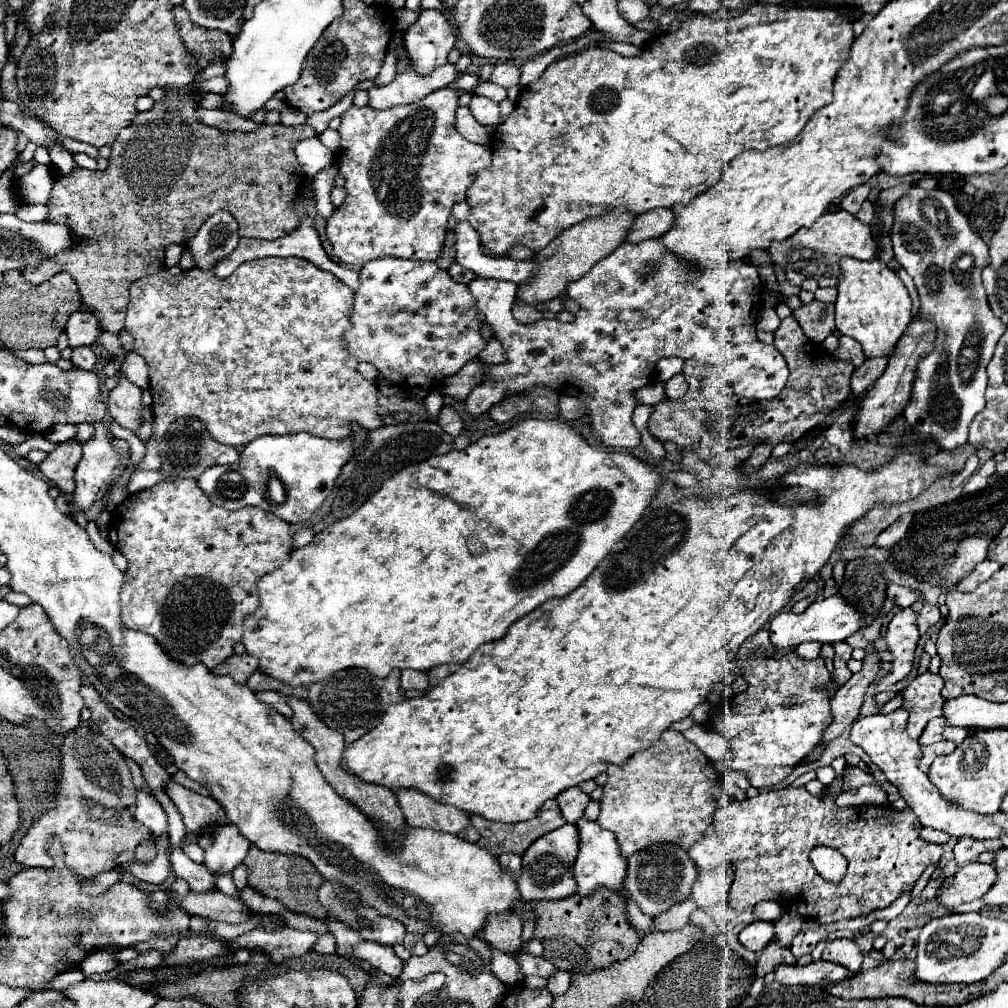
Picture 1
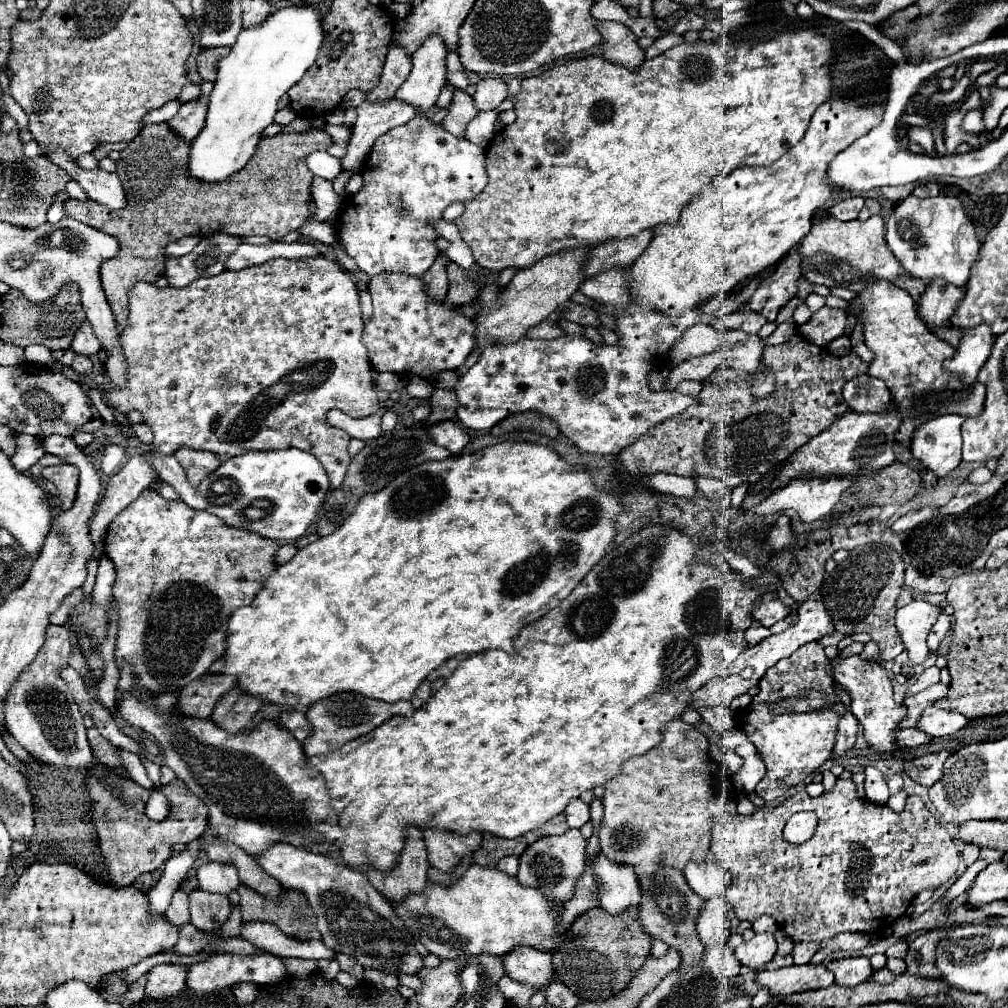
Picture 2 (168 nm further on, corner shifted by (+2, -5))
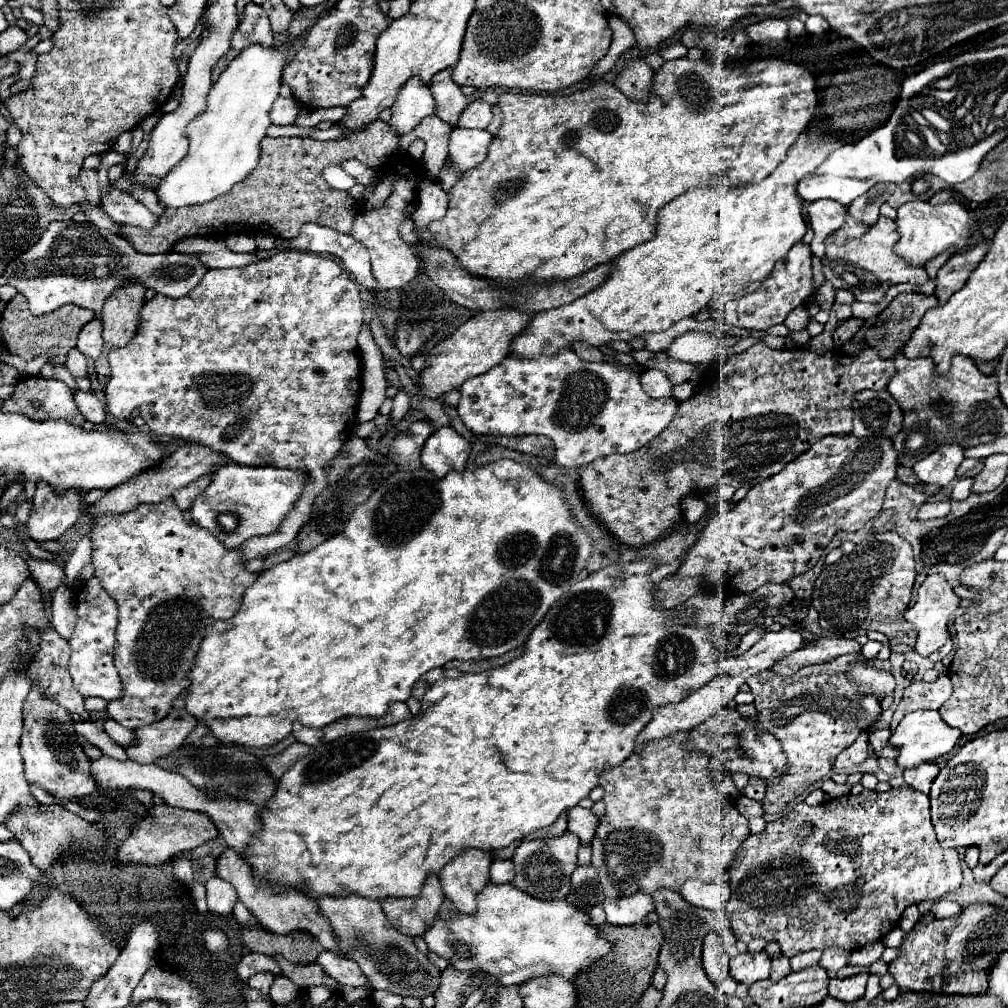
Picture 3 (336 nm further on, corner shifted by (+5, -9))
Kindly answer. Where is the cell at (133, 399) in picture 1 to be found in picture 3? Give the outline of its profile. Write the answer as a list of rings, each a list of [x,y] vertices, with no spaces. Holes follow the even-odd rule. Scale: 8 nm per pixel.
[[[69,220],[51,224],[37,244],[23,252],[23,256],[11,260],[11,264],[5,268],[5,280],[27,298],[29,310],[35,316],[57,310],[63,304],[77,304],[93,314],[101,314],[105,298],[127,278],[153,288],[157,294],[179,298],[191,292],[207,270],[209,268],[201,264],[199,256],[195,254],[139,254],[127,240],[111,230]]]

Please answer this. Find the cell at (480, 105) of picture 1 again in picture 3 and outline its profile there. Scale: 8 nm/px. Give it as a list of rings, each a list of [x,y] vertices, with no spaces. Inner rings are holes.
[[[453,128],[451,130],[451,140],[449,140],[449,158],[451,158],[451,166],[455,166],[455,170],[447,170],[439,174],[439,184],[445,192],[449,192],[455,182],[459,180],[459,176],[471,168],[475,168],[477,164],[481,164],[487,156],[489,144],[491,144],[493,136],[487,130],[481,128]]]

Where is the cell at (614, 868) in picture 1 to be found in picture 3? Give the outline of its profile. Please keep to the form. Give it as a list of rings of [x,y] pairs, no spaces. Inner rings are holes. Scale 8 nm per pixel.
[[[635,892],[635,896],[619,898],[619,900],[607,900],[603,902],[607,922],[615,926],[629,926],[641,922],[649,912],[653,912],[653,900],[651,896],[643,892]]]

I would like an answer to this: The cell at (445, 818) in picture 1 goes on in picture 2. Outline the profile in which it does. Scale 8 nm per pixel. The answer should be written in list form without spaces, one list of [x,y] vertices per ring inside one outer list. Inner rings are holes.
[[[426,828],[424,842],[430,864],[440,872],[452,872],[464,856],[474,854],[482,846],[482,834],[454,836],[452,832],[430,832]]]

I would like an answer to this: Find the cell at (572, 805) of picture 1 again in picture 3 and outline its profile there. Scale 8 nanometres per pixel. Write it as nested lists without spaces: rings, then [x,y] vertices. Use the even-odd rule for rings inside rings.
[[[573,806],[571,810],[567,810],[567,818],[569,818],[569,832],[579,836],[579,840],[583,844],[589,844],[595,836],[595,828],[597,828],[599,818],[593,816],[591,810],[581,808],[581,806]]]

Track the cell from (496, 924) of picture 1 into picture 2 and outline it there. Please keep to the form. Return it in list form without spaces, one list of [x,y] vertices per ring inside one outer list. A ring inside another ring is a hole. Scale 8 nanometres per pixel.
[[[516,948],[504,960],[506,974],[520,982],[528,984],[534,990],[546,990],[554,978],[554,964],[548,952],[538,952],[534,948]]]

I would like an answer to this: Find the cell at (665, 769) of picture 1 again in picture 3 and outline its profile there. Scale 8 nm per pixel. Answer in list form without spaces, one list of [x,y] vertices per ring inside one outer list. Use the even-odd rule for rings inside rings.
[[[675,732],[675,736],[663,740],[651,740],[643,744],[639,752],[633,752],[621,766],[605,770],[601,774],[601,786],[605,790],[605,814],[599,818],[599,828],[591,842],[593,866],[599,872],[599,882],[605,896],[629,896],[633,892],[651,894],[659,888],[679,890],[689,878],[705,882],[719,882],[725,878],[727,868],[739,848],[741,840],[747,838],[747,818],[741,816],[735,804],[725,798],[711,776],[711,758],[699,750],[687,750],[689,732]]]

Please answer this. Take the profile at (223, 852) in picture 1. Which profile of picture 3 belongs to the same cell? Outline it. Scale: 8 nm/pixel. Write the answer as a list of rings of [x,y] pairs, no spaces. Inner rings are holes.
[[[217,876],[207,880],[205,888],[207,888],[207,906],[209,906],[209,912],[221,914],[221,916],[231,914],[235,902],[237,902],[235,888],[231,888],[231,884],[227,884],[225,880],[219,880]]]

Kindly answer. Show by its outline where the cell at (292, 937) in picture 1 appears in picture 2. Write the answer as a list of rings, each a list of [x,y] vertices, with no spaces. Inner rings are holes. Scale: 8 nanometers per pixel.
[[[260,952],[258,956],[238,956],[238,954],[218,954],[208,958],[206,962],[190,966],[186,972],[186,988],[192,990],[194,994],[212,994],[222,988],[228,988],[238,982],[254,982],[254,984],[278,984],[286,978],[286,968],[282,958]]]

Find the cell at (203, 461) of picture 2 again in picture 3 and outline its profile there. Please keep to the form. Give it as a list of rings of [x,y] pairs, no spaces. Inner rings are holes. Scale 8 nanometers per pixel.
[[[209,474],[209,476],[199,476],[199,480],[193,480],[193,482],[187,484],[185,488],[177,490],[177,492],[173,494],[173,500],[177,502],[177,506],[179,506],[181,510],[189,510],[191,504],[193,504],[193,500],[195,500],[195,496],[197,496],[199,492],[203,492],[203,490],[209,486],[209,482],[211,482],[211,474]]]

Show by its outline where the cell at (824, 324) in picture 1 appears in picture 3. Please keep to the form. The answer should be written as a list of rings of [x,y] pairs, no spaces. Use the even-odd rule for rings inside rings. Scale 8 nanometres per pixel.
[[[849,318],[849,320],[841,322],[841,324],[835,328],[835,332],[833,332],[835,348],[841,348],[847,340],[851,340],[853,334],[861,328],[861,324],[863,324],[863,320],[859,320],[859,318]]]

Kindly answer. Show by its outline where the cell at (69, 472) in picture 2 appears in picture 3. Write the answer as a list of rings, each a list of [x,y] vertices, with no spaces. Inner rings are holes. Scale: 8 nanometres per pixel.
[[[39,482],[27,520],[27,532],[33,540],[57,540],[79,520],[81,510],[83,498],[79,492],[57,494],[51,492],[51,486]]]

